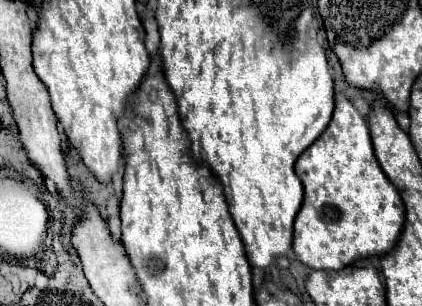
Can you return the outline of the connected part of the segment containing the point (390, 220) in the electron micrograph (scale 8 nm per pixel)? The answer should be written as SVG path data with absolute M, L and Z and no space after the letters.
M336 96L336 108L332 122L328 128L320 134L320 138L300 154L296 162L296 174L302 180L304 186L304 202L302 208L294 220L294 242L292 250L296 258L310 266L312 270L344 270L346 266L370 258L370 256L384 256L394 250L396 242L400 240L406 210L402 196L394 188L394 184L386 178L382 172L376 156L374 146L370 140L368 122L360 116L360 112L354 108L352 102L348 102L346 96Z

